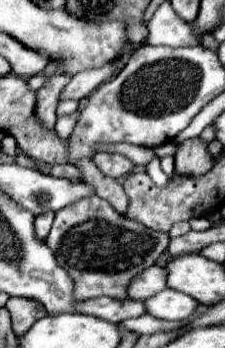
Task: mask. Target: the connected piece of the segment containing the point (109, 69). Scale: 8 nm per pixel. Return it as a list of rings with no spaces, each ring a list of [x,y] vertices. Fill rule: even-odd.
[[[111,61],[109,65],[97,67],[97,69],[85,69],[81,73],[77,73],[71,83],[63,89],[61,99],[83,99],[87,95],[91,95],[101,83],[109,81],[113,77],[113,73],[117,71],[117,61]]]

